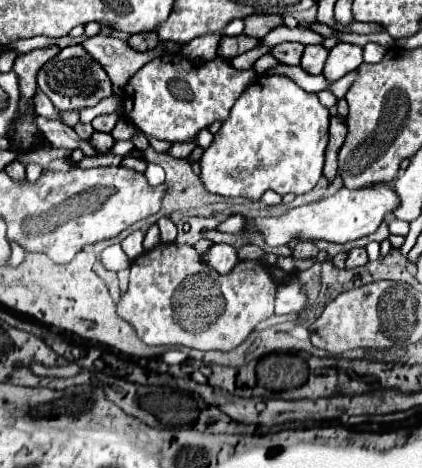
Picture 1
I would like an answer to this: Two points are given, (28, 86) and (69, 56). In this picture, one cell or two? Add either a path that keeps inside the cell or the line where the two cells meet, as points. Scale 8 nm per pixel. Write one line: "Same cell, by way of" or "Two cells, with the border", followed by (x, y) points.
Two cells, with the border (39, 90), (37, 76), (39, 75), (40, 69), (50, 59), (53, 59), (60, 52), (60, 48)

